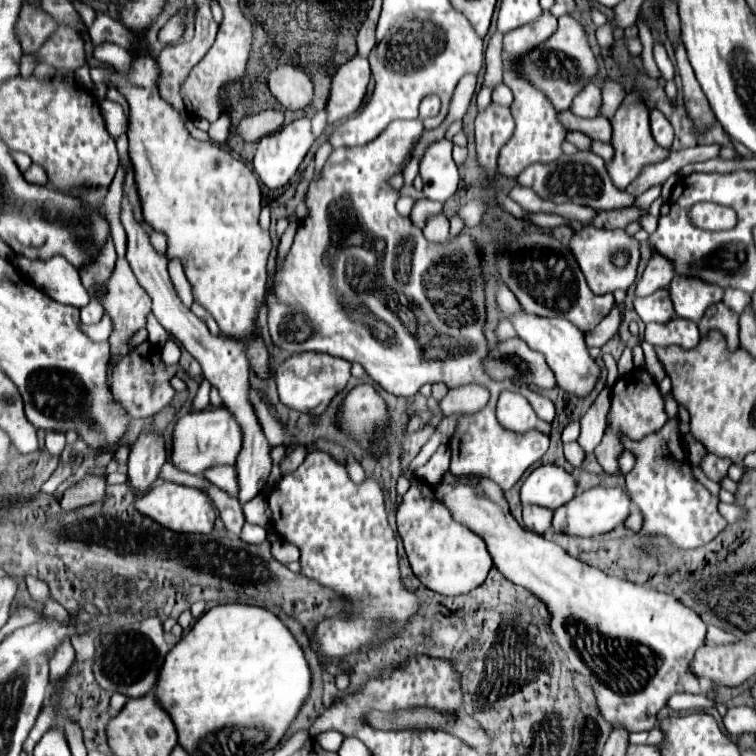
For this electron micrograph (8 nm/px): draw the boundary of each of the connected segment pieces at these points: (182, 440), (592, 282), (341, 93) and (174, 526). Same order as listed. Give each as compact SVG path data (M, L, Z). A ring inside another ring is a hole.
M224 406L202 412L190 412L176 422L172 460L174 466L184 472L202 474L206 468L214 464L236 464L240 448L242 448L242 428L236 422L236 416L232 416L232 412Z
M592 226L582 228L570 242L570 250L576 256L588 286L592 288L594 294L606 294L606 292L614 292L614 290L628 290L628 286L634 282L636 278L636 268L638 268L638 260L640 260L640 250L638 250L638 242L634 238L630 238L626 232L618 232L618 230L596 230ZM616 252L626 252L628 254L628 262L624 266L616 266L612 256Z
M356 54L338 68L338 72L332 78L332 92L326 104L328 124L334 124L360 108L366 96L368 80L370 80L368 58Z
M164 482L160 486L154 486L146 496L136 500L136 508L138 508L138 512L150 516L158 524L162 524L174 532L210 534L214 520L216 520L216 510L214 510L210 498L202 490L180 486L176 482Z

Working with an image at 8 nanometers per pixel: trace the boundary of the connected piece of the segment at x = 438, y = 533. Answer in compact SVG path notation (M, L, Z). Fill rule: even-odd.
M462 414L444 416L440 420L440 424L434 428L432 438L422 446L420 454L412 460L412 464L406 472L408 478L412 480L412 486L404 494L402 504L398 506L398 514L396 514L398 532L402 536L402 544L404 544L408 562L410 562L416 578L428 590L434 590L444 596L460 596L460 594L472 592L474 588L484 584L484 580L492 568L492 556L486 548L484 538L478 536L476 532L472 532L468 526L456 522L452 512L448 512L448 508L436 500L432 486L414 476L414 468L418 464L426 464L440 444L450 442L450 438L454 436L454 430L458 428L460 416Z

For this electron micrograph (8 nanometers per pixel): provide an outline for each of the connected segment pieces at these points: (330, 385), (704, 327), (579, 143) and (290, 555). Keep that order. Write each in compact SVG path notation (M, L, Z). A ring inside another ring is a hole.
M306 352L298 356L286 358L274 374L280 402L292 410L318 416L322 414L332 398L346 388L346 382L350 380L350 362L330 356L330 354L318 354L318 352Z
M724 304L712 306L706 312L706 316L698 322L698 328L700 328L702 338L706 338L710 334L710 330L720 332L724 336L730 352L734 352L738 348L738 316L734 312L728 312L728 308Z
M568 130L568 142L572 142L580 150L590 150L592 139L577 130Z
M276 540L272 544L272 556L280 564L290 564L290 562L300 560L300 550L298 550L298 546L294 546L294 544L286 542L286 540Z

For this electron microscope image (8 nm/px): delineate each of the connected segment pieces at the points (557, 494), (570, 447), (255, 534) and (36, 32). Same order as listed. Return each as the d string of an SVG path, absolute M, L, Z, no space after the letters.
M542 464L524 480L520 488L520 498L524 506L542 506L556 510L574 498L576 482L574 478L556 464Z
M578 442L564 444L564 456L576 468L580 468L584 464L584 458L586 458L586 454L584 454L584 450L582 450L582 446Z
M244 524L240 538L242 538L244 542L248 542L248 544L260 544L260 542L264 542L264 540L266 540L266 530L264 530L264 528L260 528L260 526Z
M22 4L20 20L18 20L18 34L24 52L36 52L56 30L56 22L44 10L36 10L30 4Z

